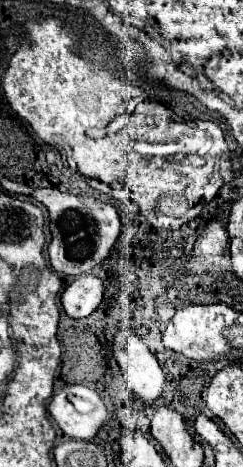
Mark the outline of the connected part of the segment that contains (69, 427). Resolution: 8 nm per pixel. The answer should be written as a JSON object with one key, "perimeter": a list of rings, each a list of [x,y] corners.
{"perimeter":[[[65,386],[53,396],[49,412],[57,426],[77,440],[91,440],[109,420],[101,396],[87,386]]]}

